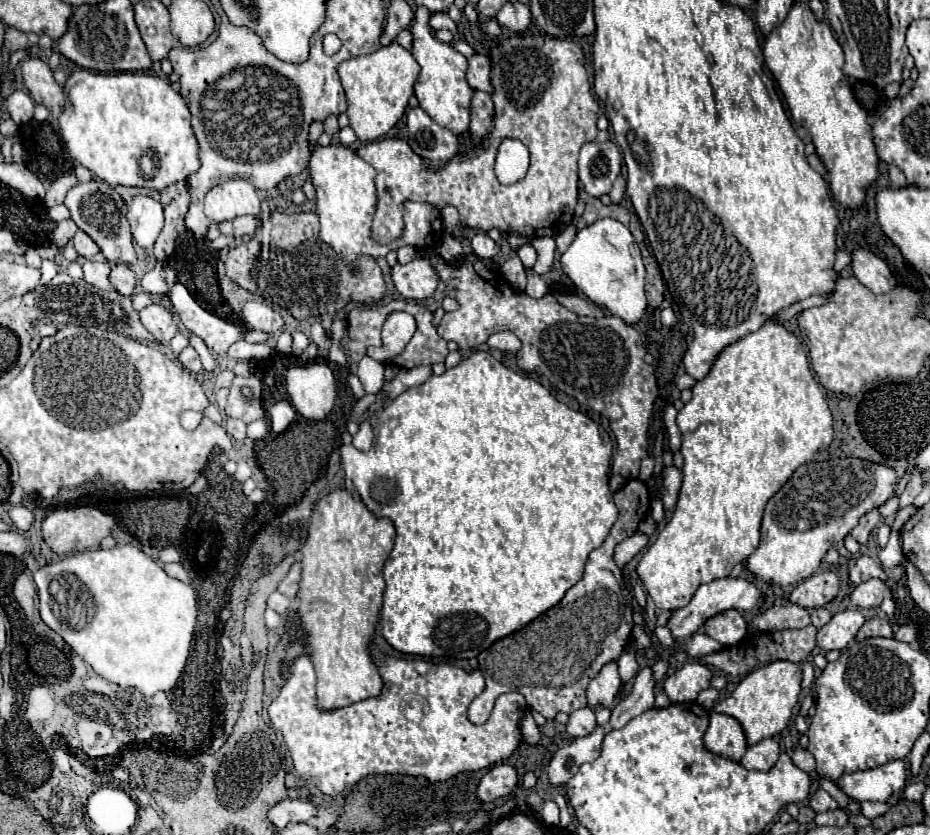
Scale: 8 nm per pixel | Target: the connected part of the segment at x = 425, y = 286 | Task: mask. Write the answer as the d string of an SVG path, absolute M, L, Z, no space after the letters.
M416 258L408 264L396 264L392 280L406 300L426 300L434 294L440 278L426 258Z

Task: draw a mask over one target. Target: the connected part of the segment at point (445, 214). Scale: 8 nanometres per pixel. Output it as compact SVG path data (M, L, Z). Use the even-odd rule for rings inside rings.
M444 206L440 210L440 214L442 214L442 222L444 222L444 232L452 234L458 226L458 210L454 206Z

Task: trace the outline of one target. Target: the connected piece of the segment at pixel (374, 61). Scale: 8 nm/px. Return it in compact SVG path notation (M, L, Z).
M394 42L368 56L358 56L342 62L338 66L338 74L348 98L346 114L350 118L350 128L362 142L372 142L384 136L402 118L408 106L408 98L414 94L414 82L420 74L420 66L410 50Z

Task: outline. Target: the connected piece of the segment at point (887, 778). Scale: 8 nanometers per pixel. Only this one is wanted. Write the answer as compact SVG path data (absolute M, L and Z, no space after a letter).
M892 760L872 770L846 774L838 780L838 786L844 790L846 796L858 802L886 802L896 790L902 790L906 786L906 778L906 762Z

